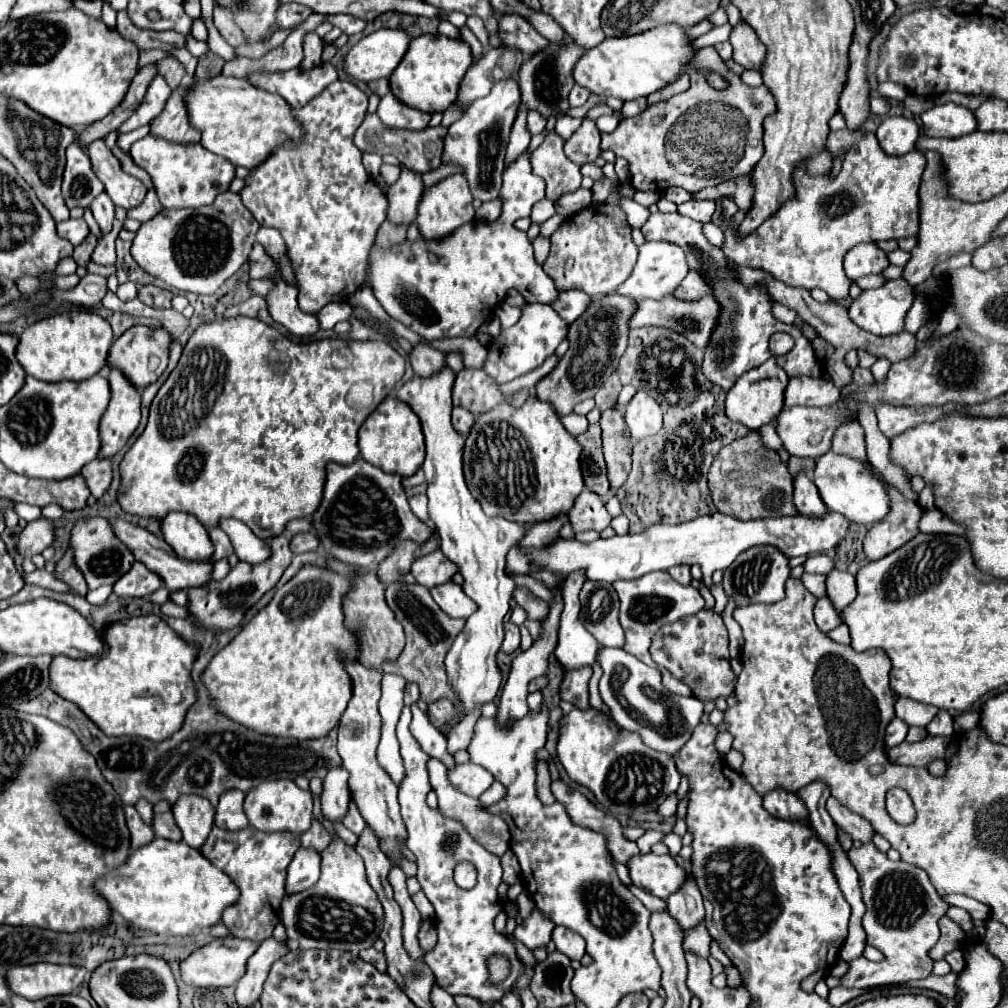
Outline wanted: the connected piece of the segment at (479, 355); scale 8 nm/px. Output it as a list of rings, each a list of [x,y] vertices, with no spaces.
[[[466,337],[466,339],[438,339],[430,343],[438,351],[460,351],[464,355],[464,367],[474,367],[482,369],[488,349],[478,343],[476,337]]]

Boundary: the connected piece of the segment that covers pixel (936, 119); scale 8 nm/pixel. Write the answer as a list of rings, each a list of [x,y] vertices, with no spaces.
[[[956,103],[936,105],[924,111],[920,119],[928,137],[962,137],[978,129],[974,111]]]

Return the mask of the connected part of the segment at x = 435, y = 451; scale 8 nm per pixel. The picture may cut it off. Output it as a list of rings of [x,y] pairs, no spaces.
[[[442,367],[434,377],[414,375],[398,389],[398,397],[414,409],[422,423],[426,450],[422,469],[428,483],[428,513],[436,533],[440,535],[440,549],[464,577],[462,591],[478,605],[478,611],[466,619],[462,633],[454,639],[446,655],[448,681],[464,707],[464,711],[458,711],[458,717],[464,719],[476,705],[492,701],[500,691],[502,675],[496,663],[496,653],[500,651],[504,637],[502,619],[510,609],[512,591],[516,587],[504,571],[506,551],[510,551],[510,547],[522,539],[524,527],[508,519],[488,517],[466,487],[462,473],[462,451],[466,437],[458,435],[450,421],[454,377],[456,375],[450,367]]]

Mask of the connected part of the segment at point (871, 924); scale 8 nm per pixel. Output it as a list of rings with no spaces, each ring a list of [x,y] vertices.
[[[830,797],[826,801],[826,811],[834,819],[838,827],[842,827],[854,841],[862,841],[860,849],[848,851],[850,863],[860,875],[860,887],[866,903],[866,913],[862,919],[862,927],[868,935],[868,945],[880,949],[884,953],[882,963],[872,963],[868,959],[854,959],[850,963],[848,973],[842,977],[844,987],[858,987],[870,989],[880,985],[900,985],[912,979],[922,979],[932,973],[932,959],[928,951],[936,945],[940,931],[938,921],[946,915],[948,903],[936,893],[934,885],[930,883],[926,871],[914,867],[910,863],[890,861],[886,853],[878,851],[870,837],[870,823],[844,807],[838,799]]]

